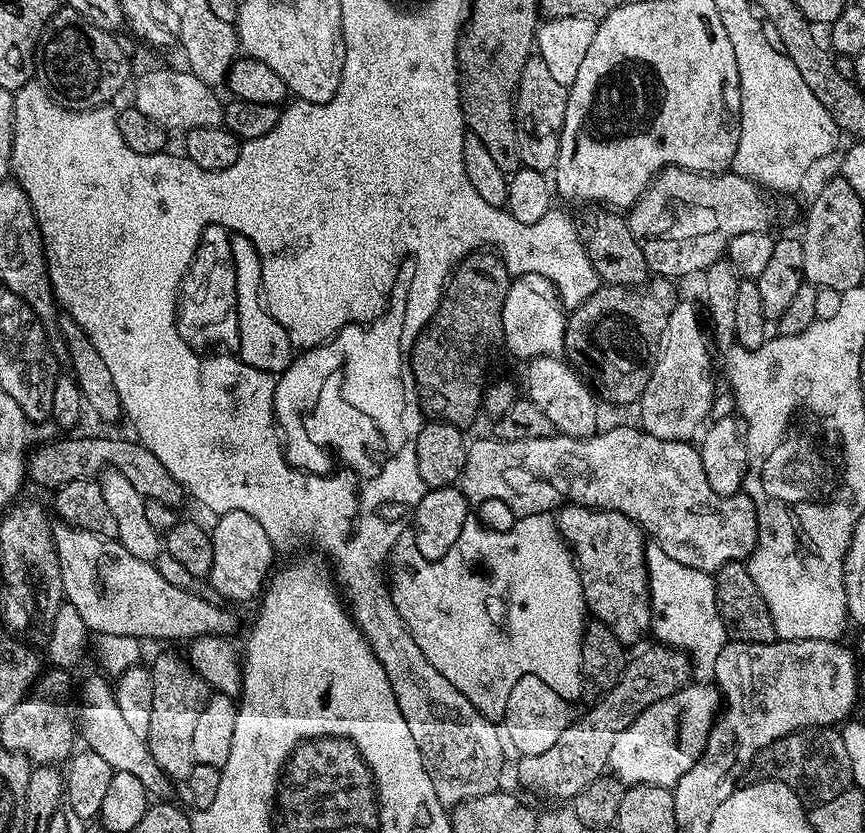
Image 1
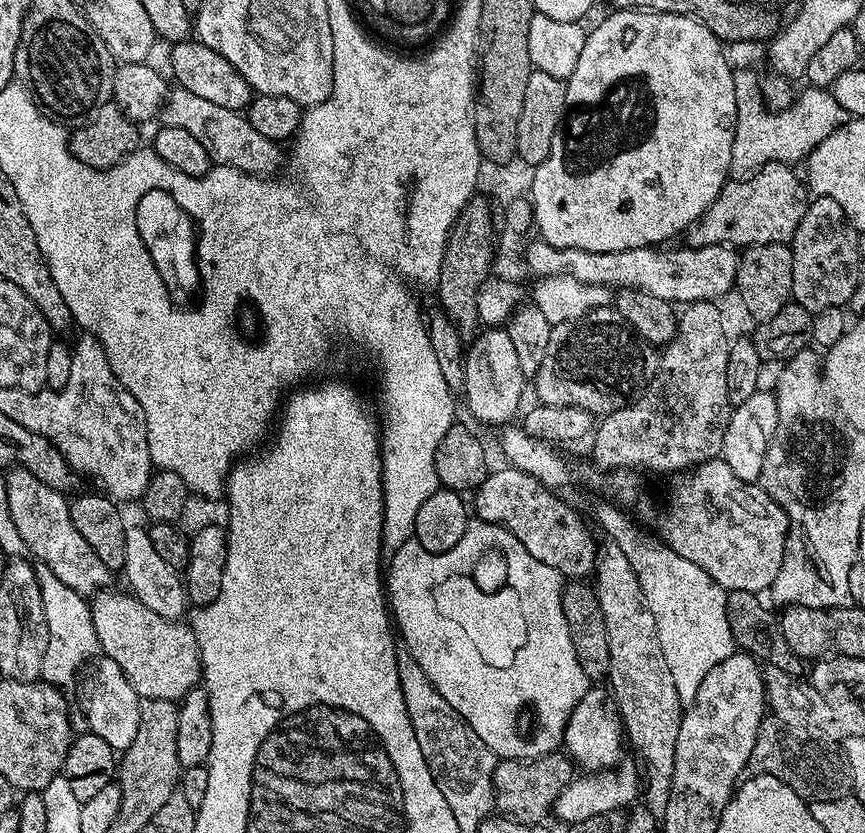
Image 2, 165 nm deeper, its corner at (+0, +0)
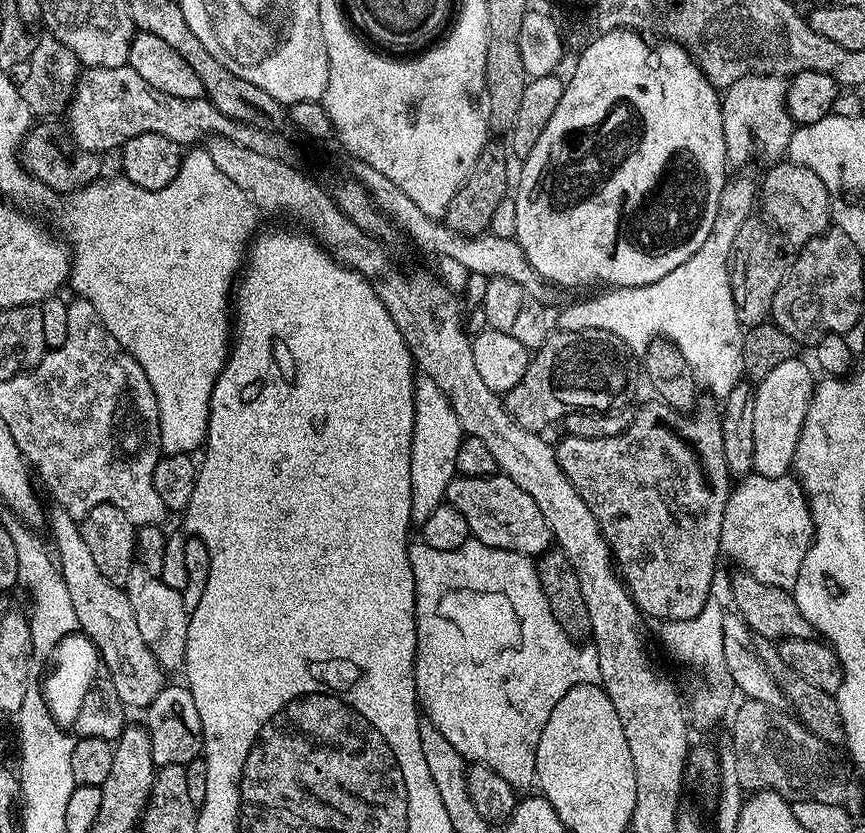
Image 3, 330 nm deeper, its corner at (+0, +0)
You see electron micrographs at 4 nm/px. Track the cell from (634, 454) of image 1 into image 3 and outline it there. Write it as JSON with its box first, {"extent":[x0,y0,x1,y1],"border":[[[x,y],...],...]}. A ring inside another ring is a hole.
{"extent":[720,474,814,590],"border":[[[749,474],[737,484],[728,494],[720,551],[737,564],[737,569],[749,572],[758,582],[790,590],[798,578],[802,558],[814,543],[812,515],[800,482],[791,475],[766,478]]]}

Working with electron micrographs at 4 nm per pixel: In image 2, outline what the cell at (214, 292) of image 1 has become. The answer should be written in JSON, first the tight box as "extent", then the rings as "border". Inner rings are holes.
{"extent":[136,188,201,297],"border":[[[155,188],[142,194],[136,203],[136,229],[141,240],[150,242],[152,261],[168,289],[179,297],[188,296],[196,287],[201,287],[200,268],[196,265],[198,229],[192,217],[186,210],[182,210],[182,206],[178,206],[178,202],[174,202],[169,192]],[[156,220],[160,220],[160,224],[156,224]]]}

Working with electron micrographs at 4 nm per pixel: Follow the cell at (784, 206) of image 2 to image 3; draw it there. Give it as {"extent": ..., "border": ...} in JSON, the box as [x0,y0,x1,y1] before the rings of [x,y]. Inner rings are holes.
{"extent":[758,162,833,246],"border":[[[776,162],[758,184],[758,204],[764,207],[763,215],[773,228],[785,237],[787,243],[799,246],[827,232],[833,223],[832,197],[829,196],[822,178],[806,166],[791,162]]]}

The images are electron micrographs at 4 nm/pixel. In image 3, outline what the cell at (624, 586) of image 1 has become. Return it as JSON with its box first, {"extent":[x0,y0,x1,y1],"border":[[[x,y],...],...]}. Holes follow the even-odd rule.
{"extent":[447,474,553,558],"border":[[[493,474],[491,476],[457,475],[448,487],[447,503],[454,506],[466,518],[466,526],[471,539],[498,550],[517,552],[523,556],[539,558],[553,547],[552,531],[538,510],[538,502],[515,484],[509,476]]]}

